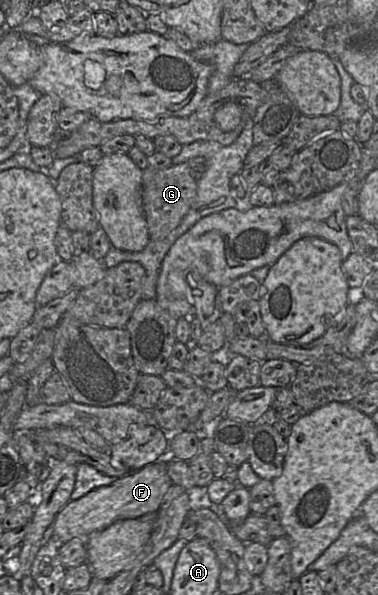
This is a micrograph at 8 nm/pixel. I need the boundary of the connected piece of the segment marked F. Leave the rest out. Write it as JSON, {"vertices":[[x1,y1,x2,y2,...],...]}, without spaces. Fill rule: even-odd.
{"vertices":[[155,462,131,471,108,486,96,488,77,500,70,500,54,520,53,536,63,544,73,538,87,543,91,533,104,530,117,521,157,512,172,484,165,462]]}

